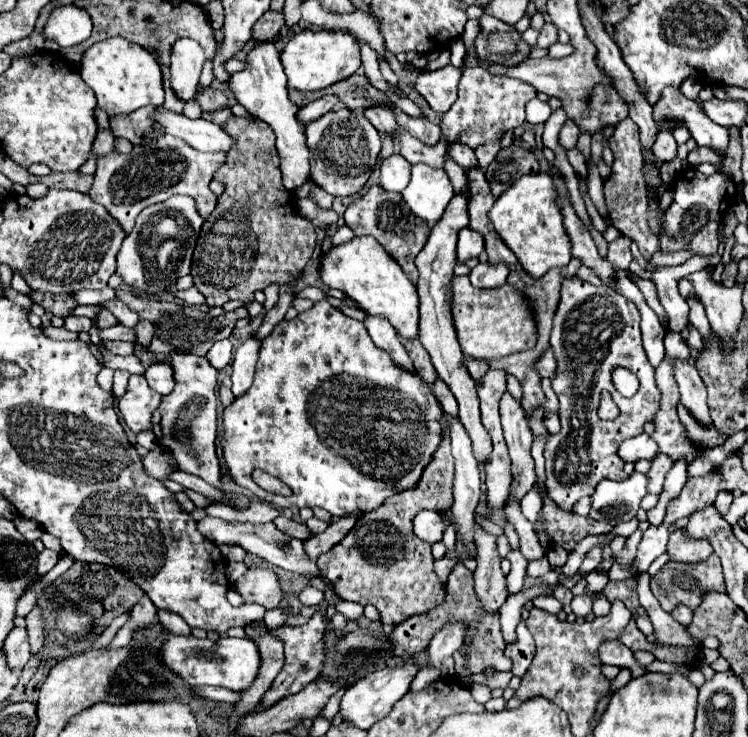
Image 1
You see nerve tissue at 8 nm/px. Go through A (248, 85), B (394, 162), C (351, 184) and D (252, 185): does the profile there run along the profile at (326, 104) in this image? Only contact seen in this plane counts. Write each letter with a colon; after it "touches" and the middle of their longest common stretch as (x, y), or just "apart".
A: touches (297, 119)
B: apart
C: touches (323, 115)
D: apart

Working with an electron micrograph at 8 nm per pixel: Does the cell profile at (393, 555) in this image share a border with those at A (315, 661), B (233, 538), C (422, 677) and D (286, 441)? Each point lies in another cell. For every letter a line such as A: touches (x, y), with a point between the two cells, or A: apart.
A: apart
B: touches (320, 570)
C: apart
D: touches (414, 484)

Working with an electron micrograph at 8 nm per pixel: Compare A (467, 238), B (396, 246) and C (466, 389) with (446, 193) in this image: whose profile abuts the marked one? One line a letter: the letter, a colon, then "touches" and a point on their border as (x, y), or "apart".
A: apart
B: touches (413, 211)
C: touches (443, 211)

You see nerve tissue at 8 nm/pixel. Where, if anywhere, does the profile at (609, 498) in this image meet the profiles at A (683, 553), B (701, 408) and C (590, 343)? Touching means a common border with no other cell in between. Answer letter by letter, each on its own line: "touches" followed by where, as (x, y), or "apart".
A: apart
B: apart
C: touches (605, 479)

